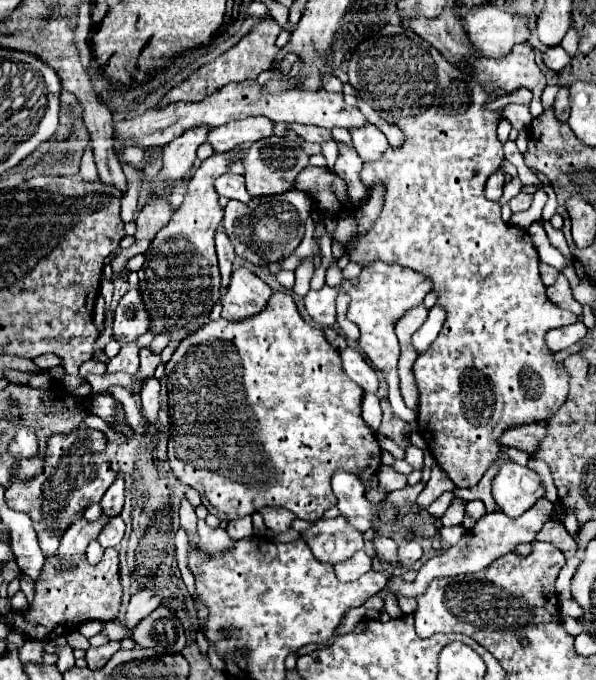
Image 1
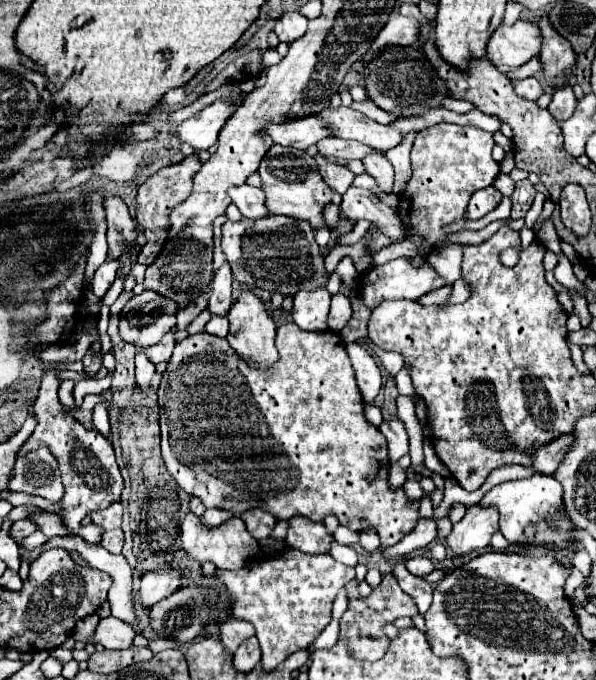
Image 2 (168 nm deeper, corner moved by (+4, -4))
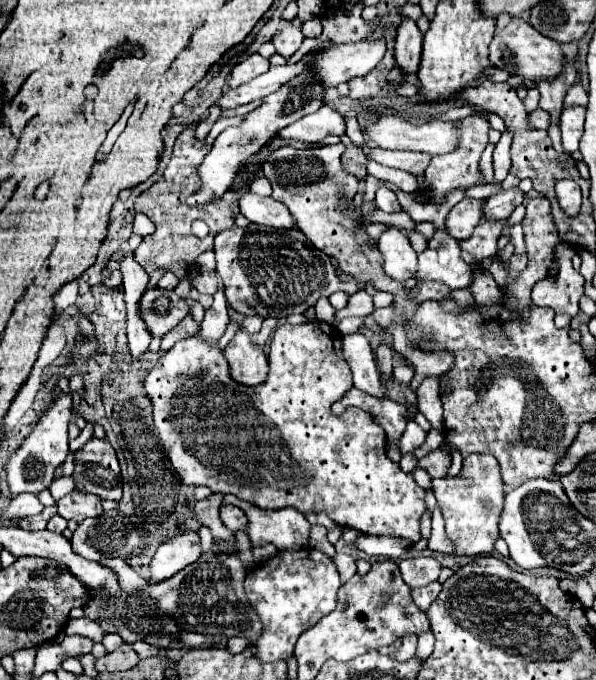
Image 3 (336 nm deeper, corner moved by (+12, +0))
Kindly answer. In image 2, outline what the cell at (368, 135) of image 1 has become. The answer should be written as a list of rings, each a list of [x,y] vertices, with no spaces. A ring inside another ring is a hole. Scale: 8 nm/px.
[[[376,152],[368,158],[362,160],[366,166],[366,172],[376,180],[380,190],[384,194],[392,194],[392,184],[394,184],[394,168],[388,162],[388,158],[382,152]]]

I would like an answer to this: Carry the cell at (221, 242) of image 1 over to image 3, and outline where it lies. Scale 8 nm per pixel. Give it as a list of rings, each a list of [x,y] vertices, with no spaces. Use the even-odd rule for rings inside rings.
[[[218,288],[214,294],[214,304],[206,310],[204,322],[200,326],[200,334],[210,344],[216,344],[216,340],[226,332],[230,318],[228,318],[228,302],[224,298],[224,290]]]

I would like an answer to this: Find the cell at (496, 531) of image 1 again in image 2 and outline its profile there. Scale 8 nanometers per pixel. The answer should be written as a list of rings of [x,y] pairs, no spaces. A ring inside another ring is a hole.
[[[386,574],[380,586],[370,592],[370,596],[360,596],[358,582],[352,580],[346,584],[346,596],[348,596],[348,608],[340,618],[338,640],[348,642],[348,652],[356,660],[368,660],[368,662],[380,660],[388,652],[388,646],[390,646],[390,638],[384,634],[384,626],[392,624],[398,618],[404,618],[404,616],[412,618],[418,614],[416,602],[412,602],[412,598],[398,586],[392,574]]]

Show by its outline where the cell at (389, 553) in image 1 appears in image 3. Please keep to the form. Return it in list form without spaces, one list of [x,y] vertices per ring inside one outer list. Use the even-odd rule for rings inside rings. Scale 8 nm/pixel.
[[[430,582],[428,586],[418,586],[418,588],[410,588],[410,596],[414,600],[414,604],[420,610],[428,610],[428,606],[434,602],[434,598],[440,594],[442,584],[440,582]]]

